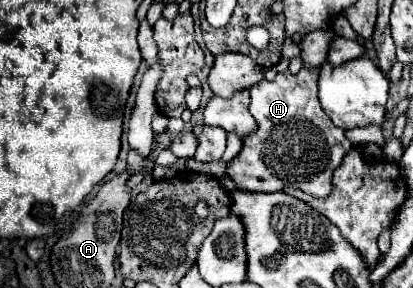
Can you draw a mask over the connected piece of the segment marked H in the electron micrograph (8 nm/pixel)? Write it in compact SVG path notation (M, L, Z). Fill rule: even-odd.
M302 67L296 75L284 71L272 81L264 79L250 89L250 111L258 121L258 131L244 139L240 155L228 163L228 175L240 189L252 193L276 193L284 187L294 187L312 197L328 197L332 193L332 175L342 163L342 157L350 151L352 141L344 135L344 129L336 127L322 111L318 103L318 73L318 67Z

